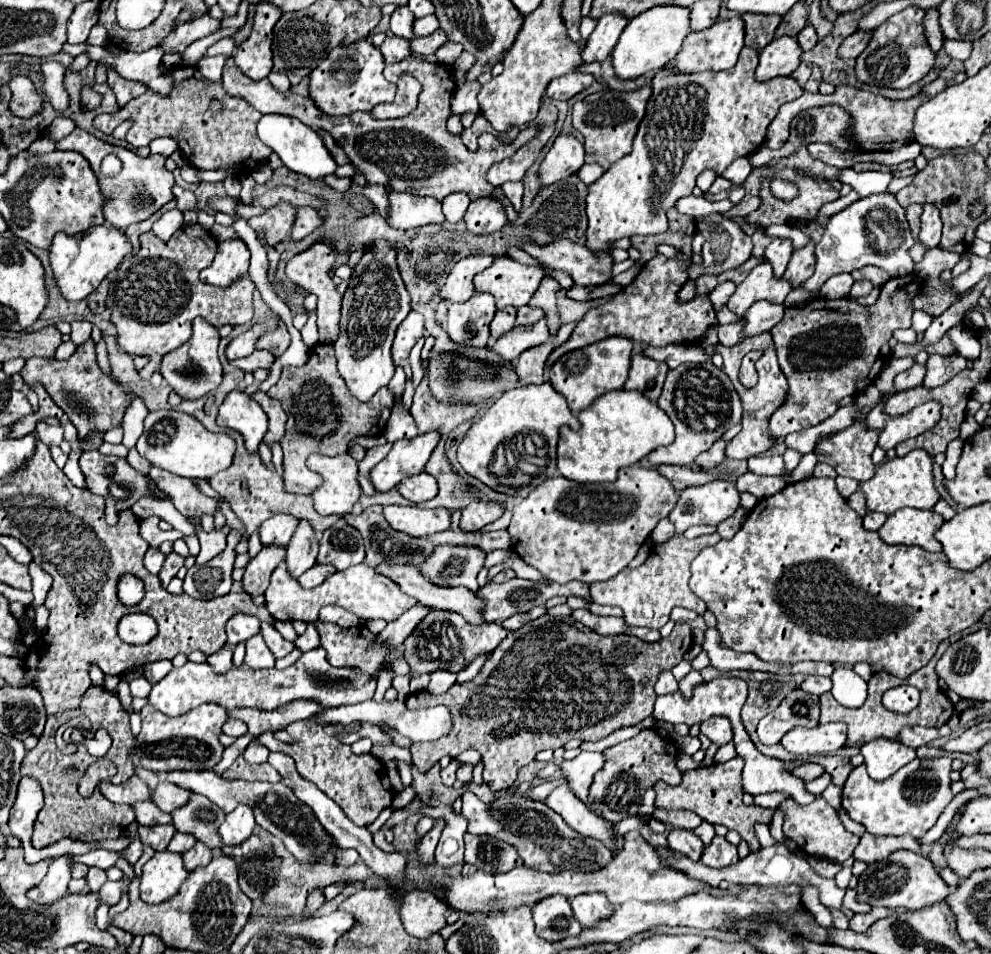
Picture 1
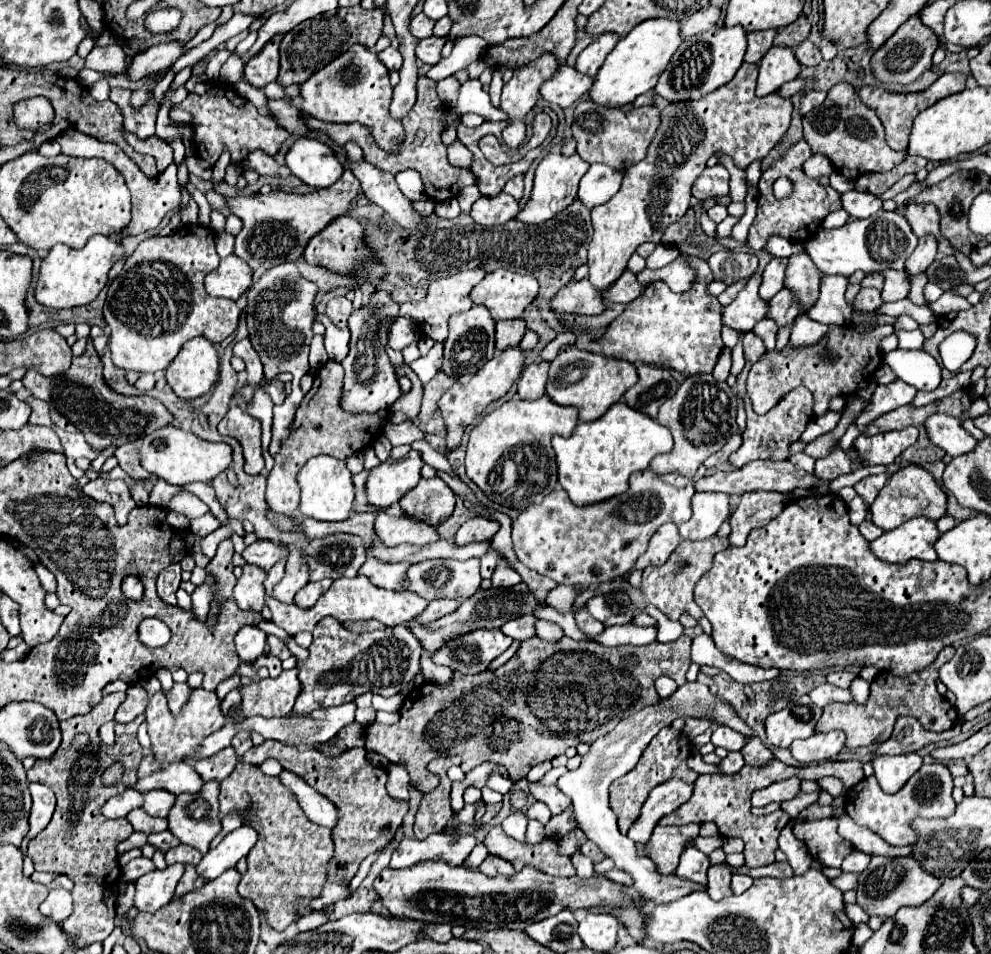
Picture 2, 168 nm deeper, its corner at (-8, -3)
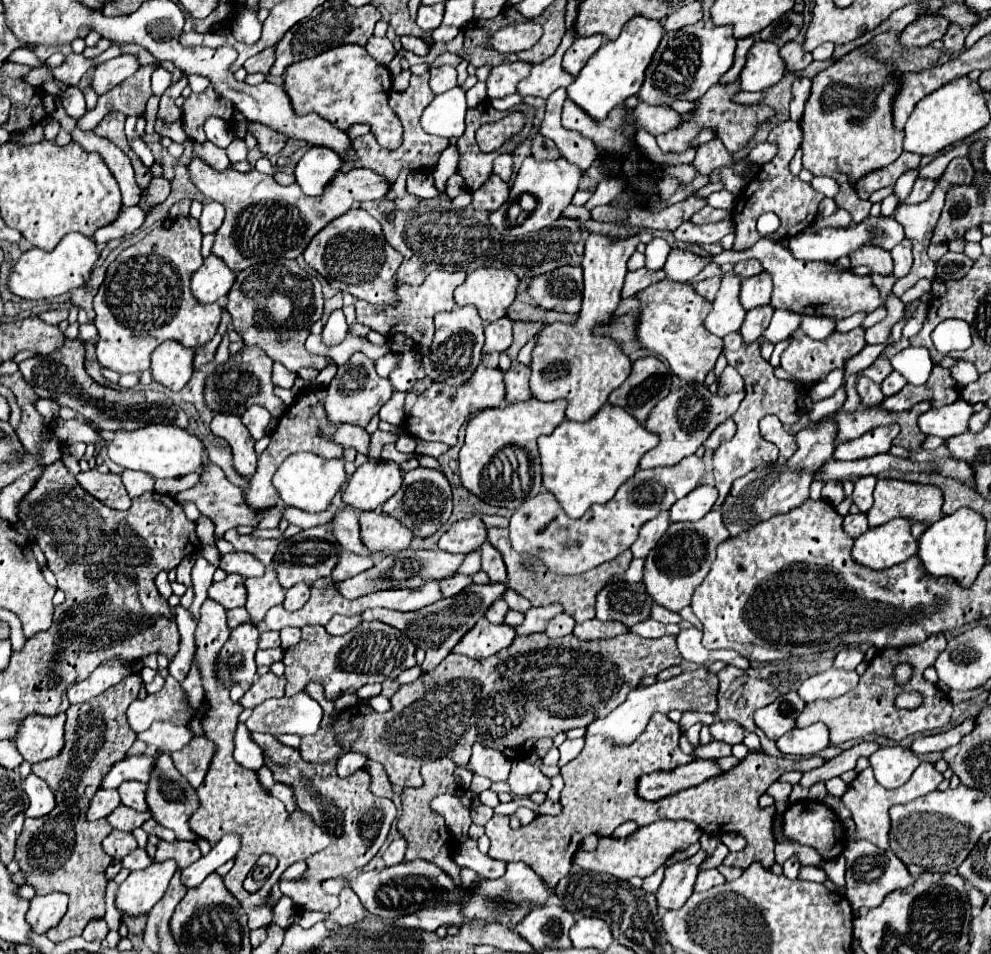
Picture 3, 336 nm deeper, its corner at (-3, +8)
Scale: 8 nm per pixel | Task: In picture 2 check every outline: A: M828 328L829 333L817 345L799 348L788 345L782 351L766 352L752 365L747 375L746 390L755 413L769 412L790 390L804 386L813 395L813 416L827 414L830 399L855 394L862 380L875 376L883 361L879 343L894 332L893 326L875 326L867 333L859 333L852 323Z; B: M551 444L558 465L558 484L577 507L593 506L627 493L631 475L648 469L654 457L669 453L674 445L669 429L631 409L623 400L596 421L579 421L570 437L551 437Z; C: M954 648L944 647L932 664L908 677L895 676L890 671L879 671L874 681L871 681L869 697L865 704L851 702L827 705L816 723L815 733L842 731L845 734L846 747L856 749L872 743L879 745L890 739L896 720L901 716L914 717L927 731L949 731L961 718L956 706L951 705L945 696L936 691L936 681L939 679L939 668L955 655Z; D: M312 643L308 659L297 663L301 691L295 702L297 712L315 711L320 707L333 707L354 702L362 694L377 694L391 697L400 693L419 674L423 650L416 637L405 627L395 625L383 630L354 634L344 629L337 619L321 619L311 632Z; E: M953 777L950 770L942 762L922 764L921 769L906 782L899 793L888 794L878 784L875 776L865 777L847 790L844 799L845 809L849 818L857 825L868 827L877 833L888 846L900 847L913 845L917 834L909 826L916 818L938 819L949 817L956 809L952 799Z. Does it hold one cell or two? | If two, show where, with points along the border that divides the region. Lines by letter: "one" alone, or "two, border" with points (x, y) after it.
A: one
B: one
C: one
D: one
E: one

